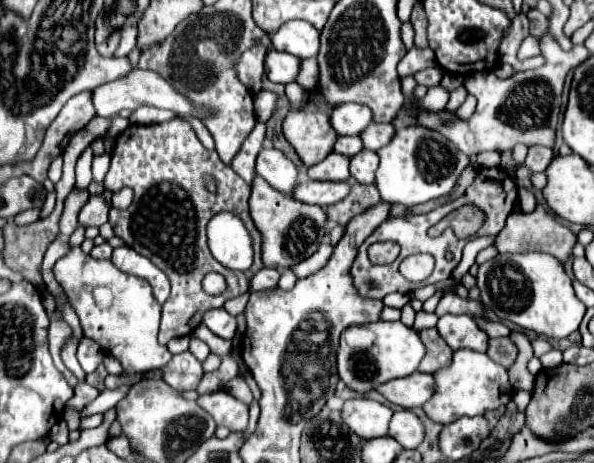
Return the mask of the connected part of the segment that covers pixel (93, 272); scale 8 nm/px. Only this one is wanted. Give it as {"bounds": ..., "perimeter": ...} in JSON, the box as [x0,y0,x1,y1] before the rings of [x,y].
{"bounds":[52,248,170,374],"perimeter":[[[72,248],[64,258],[60,258],[52,272],[78,312],[84,336],[96,340],[106,354],[114,356],[126,374],[144,374],[170,362],[170,350],[160,346],[156,338],[160,304],[146,280],[120,272],[110,260],[94,260],[80,248]]]}

